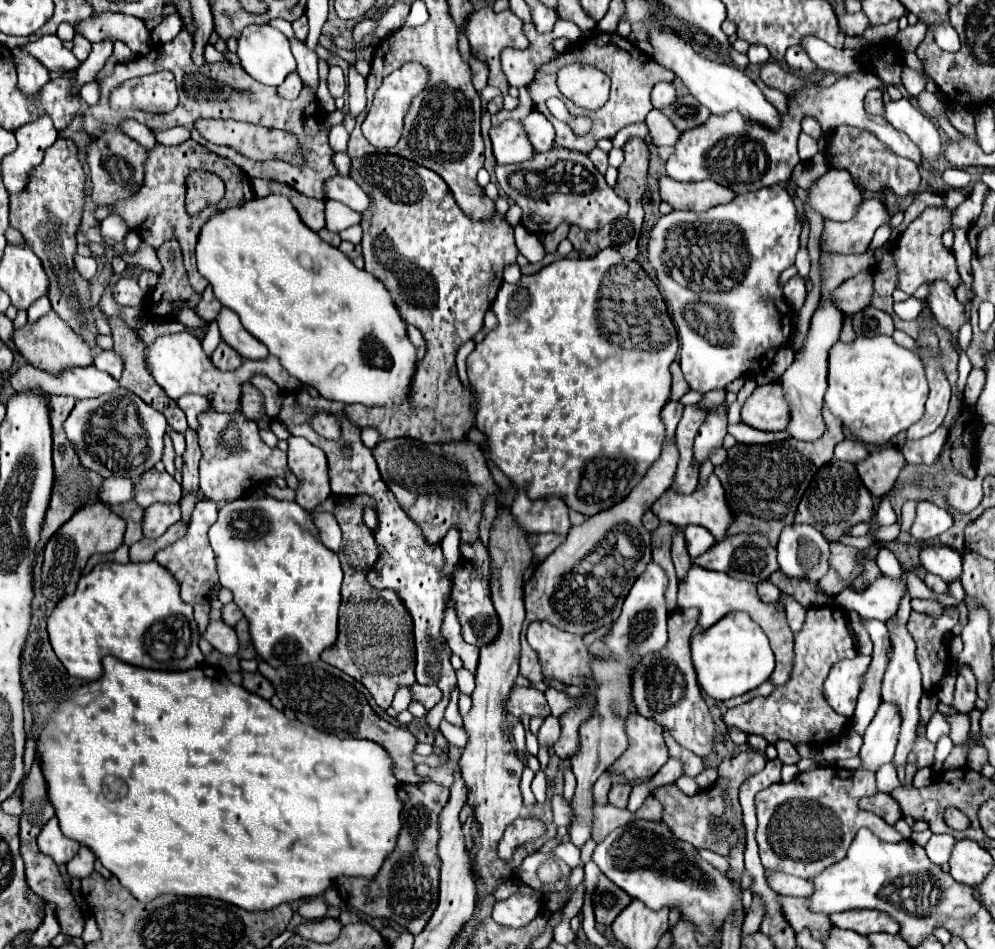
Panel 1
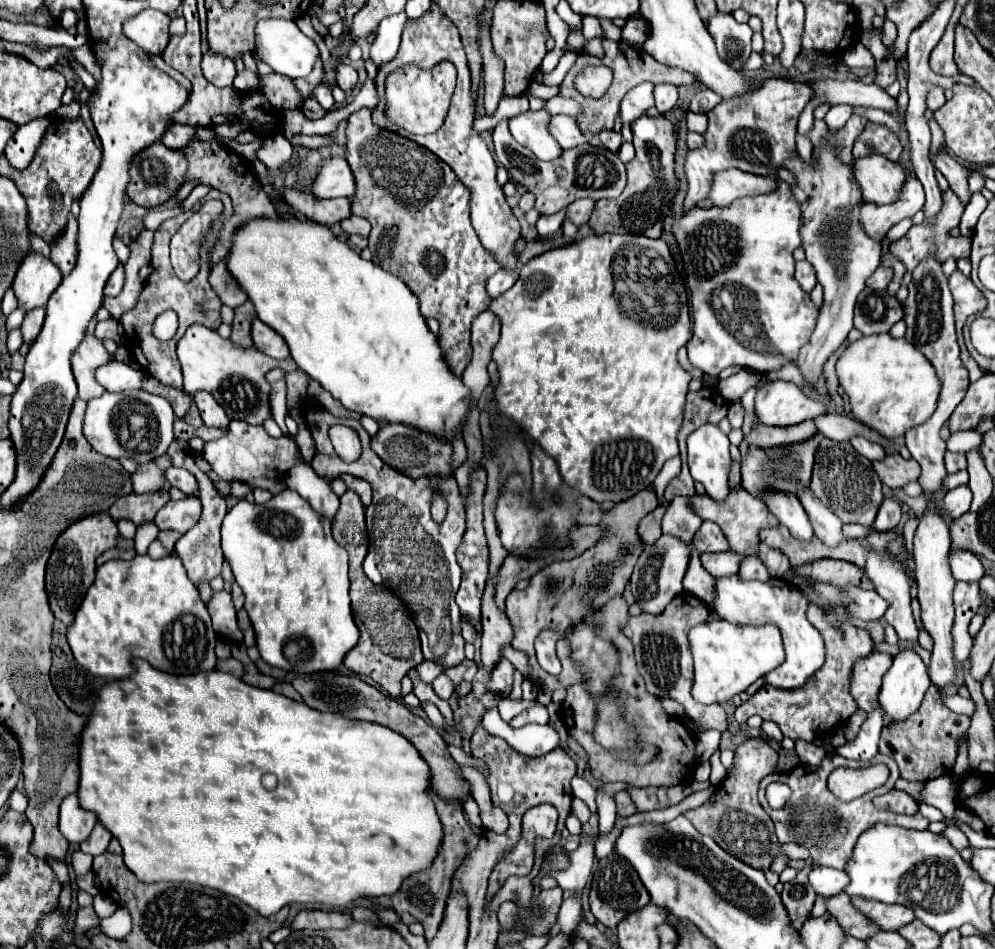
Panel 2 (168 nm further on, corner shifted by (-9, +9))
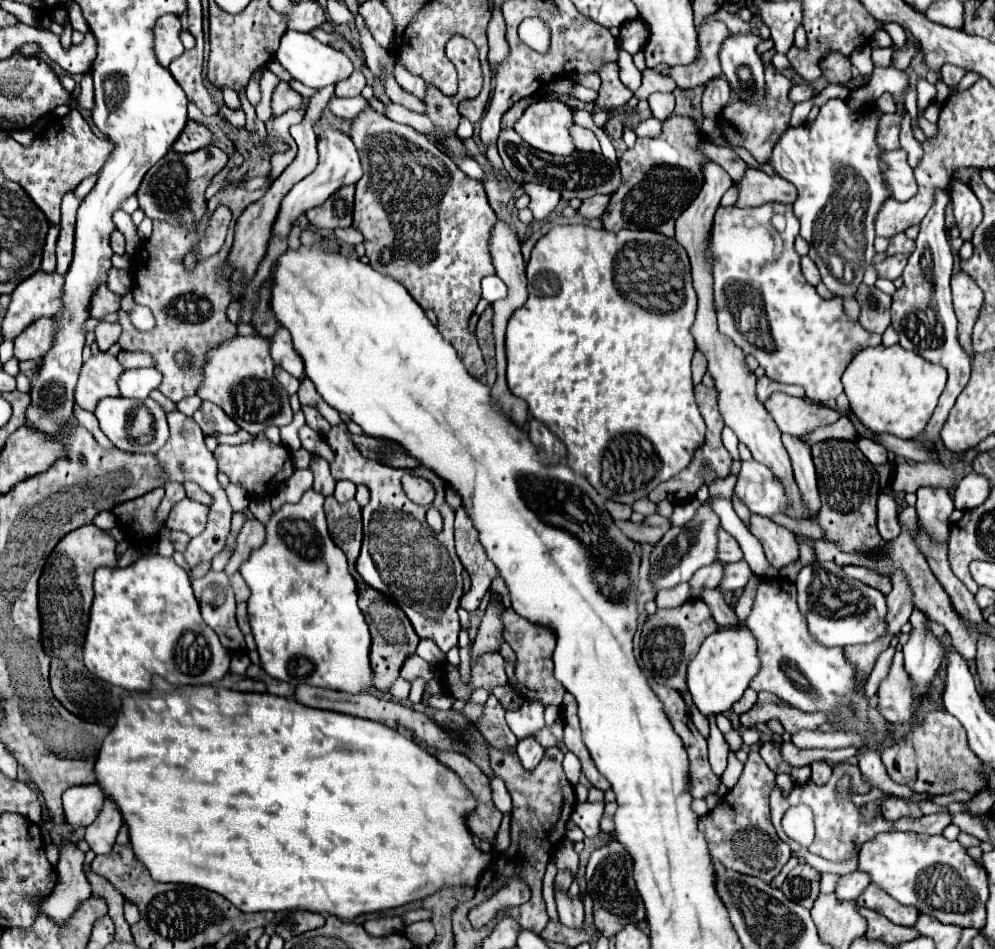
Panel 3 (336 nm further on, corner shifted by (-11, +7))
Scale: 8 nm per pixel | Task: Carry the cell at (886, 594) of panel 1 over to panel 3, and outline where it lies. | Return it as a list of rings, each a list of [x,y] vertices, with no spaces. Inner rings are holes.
[[[831,562],[807,564],[801,568],[797,580],[799,608],[807,618],[809,632],[827,646],[847,646],[873,642],[885,634],[885,596],[853,578],[843,574],[843,568]]]

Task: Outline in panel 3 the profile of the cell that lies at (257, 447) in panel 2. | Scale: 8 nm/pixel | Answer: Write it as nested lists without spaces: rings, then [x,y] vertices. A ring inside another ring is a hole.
[[[259,434],[257,438],[253,438],[249,442],[243,442],[239,446],[219,444],[213,454],[215,454],[215,460],[219,464],[219,470],[225,472],[231,482],[241,484],[251,496],[269,494],[271,490],[275,490],[281,482],[285,482],[295,472],[291,452],[283,444],[271,442],[263,434]]]

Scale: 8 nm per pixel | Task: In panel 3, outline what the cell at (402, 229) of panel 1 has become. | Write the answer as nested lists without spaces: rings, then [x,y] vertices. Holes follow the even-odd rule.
[[[365,108],[355,120],[351,120],[349,136],[363,160],[363,176],[355,186],[353,224],[365,236],[363,244],[367,248],[369,264],[377,272],[401,282],[425,310],[435,312],[441,336],[459,352],[469,374],[481,378],[485,374],[485,362],[475,334],[469,330],[469,318],[481,300],[481,278],[495,272],[487,250],[495,212],[487,202],[483,184],[461,172],[457,164],[421,132],[389,120],[373,108]]]

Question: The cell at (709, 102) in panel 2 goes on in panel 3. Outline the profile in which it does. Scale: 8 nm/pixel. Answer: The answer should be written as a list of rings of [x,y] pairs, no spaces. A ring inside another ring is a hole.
[[[715,78],[707,82],[703,92],[703,104],[701,104],[703,116],[715,120],[725,108],[725,104],[729,102],[729,96],[731,96],[731,86],[727,84],[725,78]]]

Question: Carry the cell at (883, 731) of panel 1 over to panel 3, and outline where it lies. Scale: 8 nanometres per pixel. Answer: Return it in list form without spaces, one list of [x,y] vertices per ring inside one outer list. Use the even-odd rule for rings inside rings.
[[[913,610],[911,614],[911,638],[909,642],[903,646],[903,656],[905,656],[905,670],[911,678],[913,684],[913,696],[923,696],[939,666],[941,660],[945,656],[945,650],[939,642],[939,638],[935,638],[929,630],[927,630],[927,616],[919,610]]]

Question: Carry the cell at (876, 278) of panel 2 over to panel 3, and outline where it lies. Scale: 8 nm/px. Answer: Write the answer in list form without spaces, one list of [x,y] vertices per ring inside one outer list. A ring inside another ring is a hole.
[[[899,254],[899,256],[887,258],[887,260],[881,262],[881,264],[875,264],[875,270],[877,270],[877,276],[879,276],[879,278],[895,280],[895,278],[901,276],[905,264],[907,264],[907,256],[901,256],[901,254]]]

